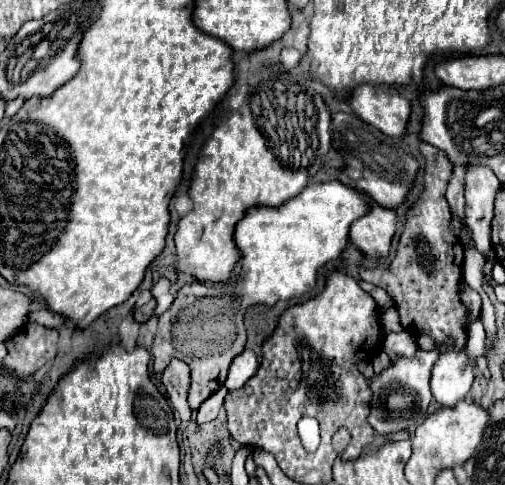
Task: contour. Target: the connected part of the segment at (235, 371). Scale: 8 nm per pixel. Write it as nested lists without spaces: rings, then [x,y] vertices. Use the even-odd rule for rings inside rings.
[[[244,350],[242,354],[238,354],[232,364],[230,364],[230,374],[224,382],[224,386],[228,390],[236,390],[242,388],[246,384],[246,380],[252,378],[252,374],[256,374],[258,370],[258,358],[252,350]]]

